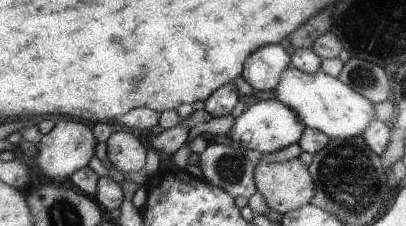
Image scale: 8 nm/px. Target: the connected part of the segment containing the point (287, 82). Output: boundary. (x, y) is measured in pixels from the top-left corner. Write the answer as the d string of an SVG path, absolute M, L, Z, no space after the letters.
M290 67L285 71L275 96L286 105L296 110L308 128L316 128L326 132L331 138L352 139L363 133L376 120L374 102L358 93L340 78L322 71L307 74L298 68Z

